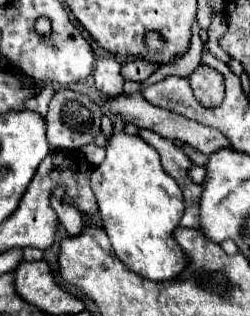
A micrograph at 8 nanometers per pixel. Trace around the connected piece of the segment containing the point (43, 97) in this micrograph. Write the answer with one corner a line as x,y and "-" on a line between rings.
43,86
39,94
27,98
25,108
27,108
27,110
35,110
35,112
39,112
41,116
45,116
45,114
47,114
47,104
49,104
49,100
51,100
51,94
53,94
53,88
47,90
47,86

